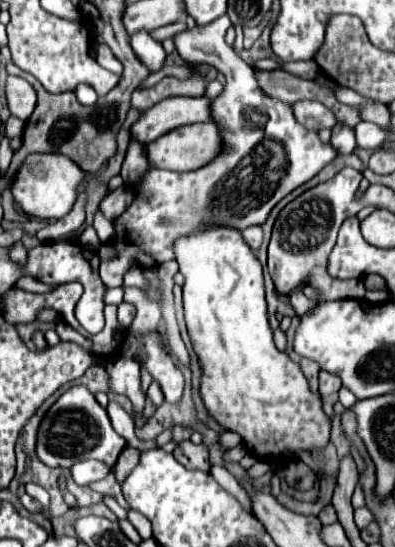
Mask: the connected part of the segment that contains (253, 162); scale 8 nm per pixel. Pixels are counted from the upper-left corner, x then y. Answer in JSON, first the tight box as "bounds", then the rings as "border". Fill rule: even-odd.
{"bounds":[99,16,336,288],"border":[[[220,16],[208,26],[195,26],[191,30],[184,30],[176,34],[172,40],[176,50],[188,64],[206,62],[214,66],[218,72],[224,74],[226,84],[220,96],[212,100],[212,120],[220,128],[220,136],[224,136],[224,144],[228,144],[228,154],[216,156],[204,168],[184,172],[184,174],[166,174],[166,170],[152,170],[148,176],[140,178],[140,184],[134,186],[134,200],[132,204],[112,222],[114,238],[110,246],[116,250],[116,256],[110,260],[100,262],[99,275],[108,288],[122,286],[124,272],[132,268],[132,264],[140,266],[142,270],[154,268],[166,260],[174,260],[174,242],[180,236],[190,236],[196,228],[206,228],[212,224],[224,224],[236,230],[244,230],[250,226],[262,226],[270,214],[270,210],[288,196],[294,188],[312,180],[330,160],[336,158],[336,152],[330,144],[322,144],[316,132],[306,130],[294,120],[292,108],[276,98],[266,96],[256,82],[256,70],[246,64],[226,42],[224,34],[230,28],[230,18]]]}

